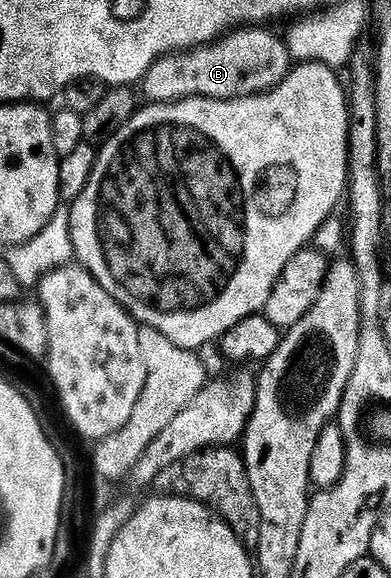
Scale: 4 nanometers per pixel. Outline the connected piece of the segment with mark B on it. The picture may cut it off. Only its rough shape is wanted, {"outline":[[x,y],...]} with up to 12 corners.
{"outline":[[249,26],[154,61],[153,104],[237,100],[292,71],[287,43]]}

